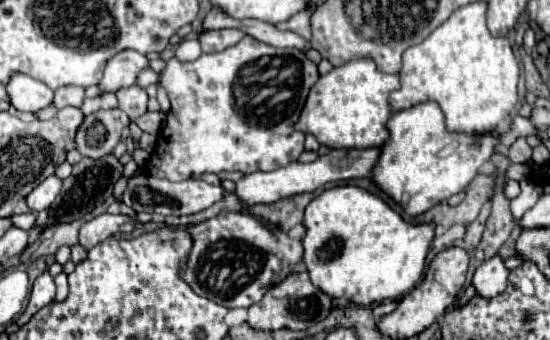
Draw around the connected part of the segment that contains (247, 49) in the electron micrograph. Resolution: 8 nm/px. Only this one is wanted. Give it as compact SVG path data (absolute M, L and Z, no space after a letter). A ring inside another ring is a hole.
M245 35L237 45L227 47L219 53L207 53L193 63L181 63L169 59L161 71L161 85L171 99L171 111L163 133L157 137L157 147L149 159L147 171L153 177L165 177L169 181L183 181L191 175L221 173L221 171L273 171L299 159L305 151L305 133L295 129L301 115L309 89L317 83L319 71L313 61L307 59L305 51L295 47L273 47Z

